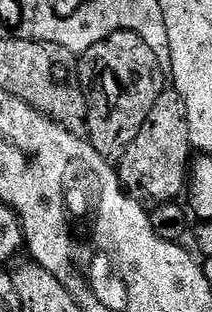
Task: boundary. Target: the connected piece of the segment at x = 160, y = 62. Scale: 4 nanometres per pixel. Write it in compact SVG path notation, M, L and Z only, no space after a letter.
M141 28L105 32L97 46L80 53L78 76L80 91L88 98L88 139L101 156L107 156L117 148L111 136L134 137L138 126L163 94L167 86L167 60L162 53L153 54L155 41L145 36Z

